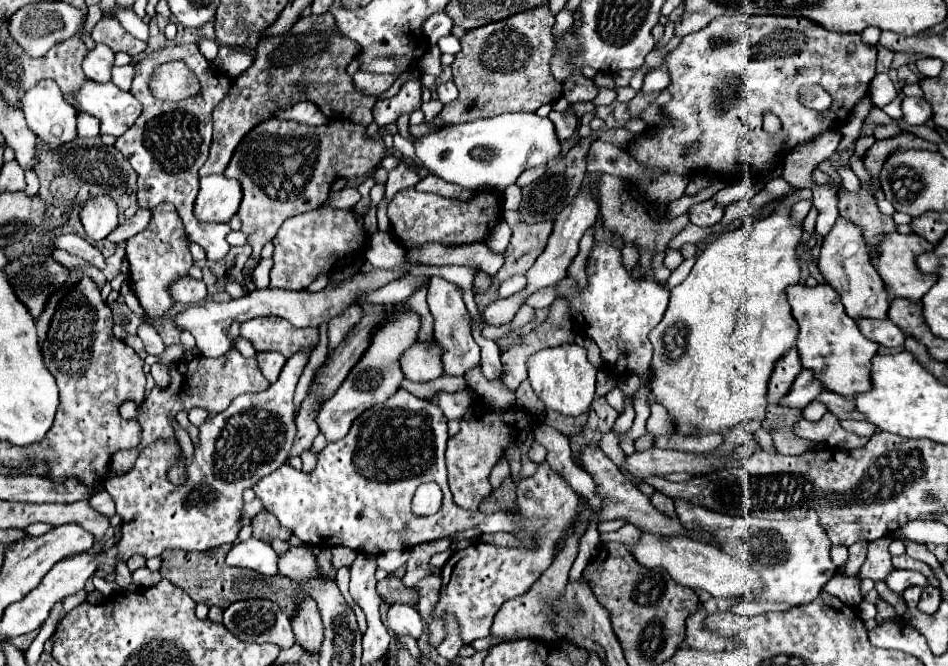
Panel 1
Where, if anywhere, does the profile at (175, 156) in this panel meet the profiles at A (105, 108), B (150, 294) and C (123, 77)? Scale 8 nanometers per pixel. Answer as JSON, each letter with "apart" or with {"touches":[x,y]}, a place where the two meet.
{"A":{"touches":[138,116]},"B":{"touches":[177,214]},"C":{"touches":[134,75]}}

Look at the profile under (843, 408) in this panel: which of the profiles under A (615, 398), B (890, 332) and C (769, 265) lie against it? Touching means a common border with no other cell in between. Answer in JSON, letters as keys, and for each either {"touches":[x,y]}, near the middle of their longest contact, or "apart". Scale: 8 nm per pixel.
{"A":"apart","B":"apart","C":"apart"}

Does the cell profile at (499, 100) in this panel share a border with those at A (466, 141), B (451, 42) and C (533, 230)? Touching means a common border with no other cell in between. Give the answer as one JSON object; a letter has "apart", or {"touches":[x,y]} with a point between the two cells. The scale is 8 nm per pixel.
{"A":{"touches":[487,116]},"B":{"touches":[460,47]},"C":"apart"}

